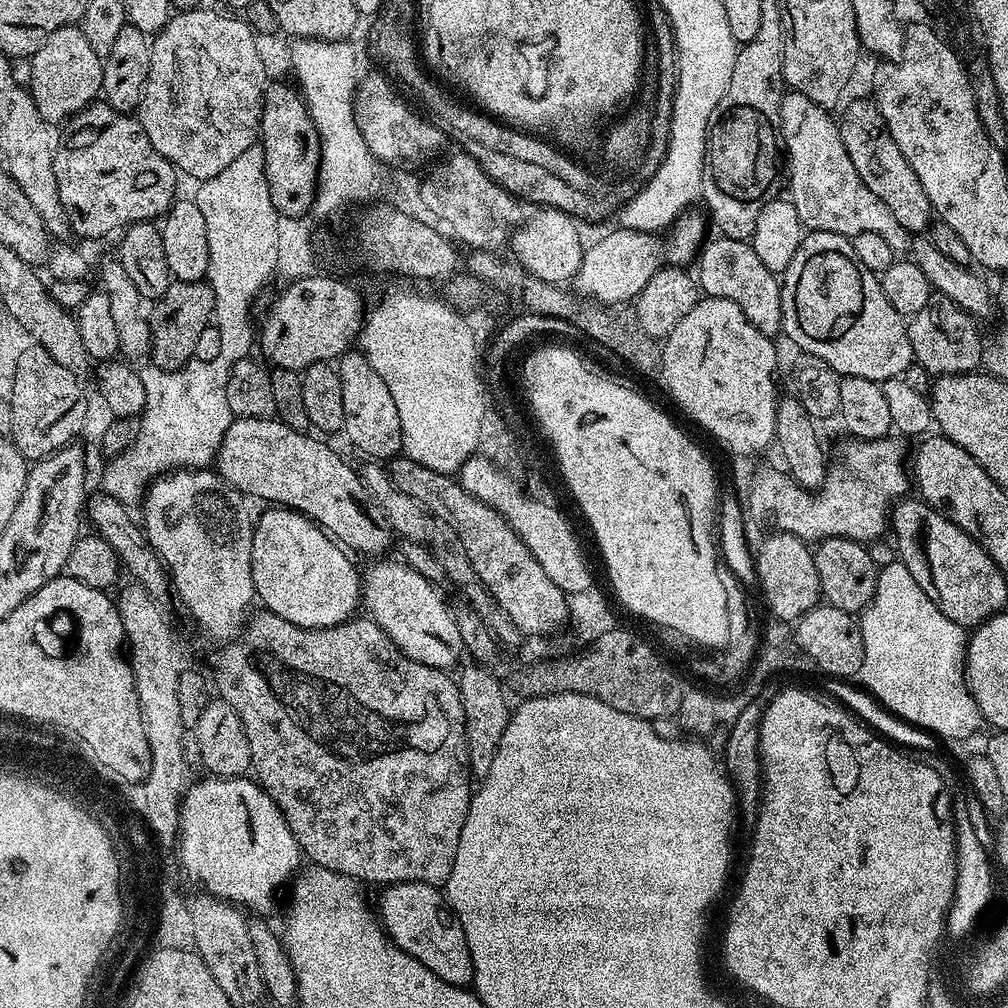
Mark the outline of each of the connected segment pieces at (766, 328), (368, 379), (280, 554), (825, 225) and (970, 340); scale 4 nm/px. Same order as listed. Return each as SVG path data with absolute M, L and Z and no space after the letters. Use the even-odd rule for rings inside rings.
M731 238L719 239L709 239L699 253L699 291L708 298L717 296L734 302L759 332L773 338L779 337L780 323L784 320L784 308L786 312L786 296L777 273L762 266L762 258L754 254L751 243Z
M349 350L343 356L339 357L338 371L340 381L342 382L343 435L348 435L349 442L358 451L365 452L366 455L373 456L376 460L388 462L393 458L399 457L403 446L402 422L400 421L398 406L390 394L390 386L386 386L386 382L382 382L378 370L374 370L374 366L370 364L367 357L364 356L363 351L360 350Z
M279 506L265 507L264 517L255 521L252 530L252 577L254 578L254 590L256 600L259 601L267 611L278 614L278 618L286 618L286 622L294 622L294 626L303 628L329 628L335 624L343 624L357 615L356 607L359 609L362 604L362 576L352 565L353 557L329 533L325 532L319 524L309 520L308 517L297 514L293 508L281 508Z
M795 90L789 91L782 101L782 120L786 125L782 132L787 160L786 184L788 180L788 188L792 191L790 199L798 210L798 218L803 222L805 229L814 232L833 232L849 238L863 232L882 234L882 238L886 238L886 242L892 247L893 253L907 253L910 248L910 233L862 182L858 170L854 168L854 162L850 162L850 154L846 154L846 146L840 137L837 121L832 121L828 112L827 107L816 104Z
M940 296L909 319L908 342L913 359L932 376L960 375L975 371L983 361L975 319L951 299Z

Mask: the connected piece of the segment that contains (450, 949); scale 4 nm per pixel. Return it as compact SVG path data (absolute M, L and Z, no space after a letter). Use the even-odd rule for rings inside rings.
M406 882L387 885L381 892L384 893L380 896L378 919L392 943L406 955L413 956L415 960L422 961L427 968L434 970L434 974L438 974L442 982L471 985L474 966L470 958L470 946L443 891L430 884Z

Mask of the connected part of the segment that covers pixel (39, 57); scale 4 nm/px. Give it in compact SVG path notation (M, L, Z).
M69 26L54 30L42 42L42 46L30 58L27 87L32 94L32 101L38 106L38 114L46 122L57 126L63 120L75 117L84 111L101 95L104 87L104 66L102 58L94 54L86 34L79 26Z

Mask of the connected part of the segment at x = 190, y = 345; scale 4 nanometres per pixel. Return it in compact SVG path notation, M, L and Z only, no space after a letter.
M176 280L157 304L156 313L150 316L150 360L157 368L173 372L197 355L198 338L214 320L216 298L212 285L204 280Z

